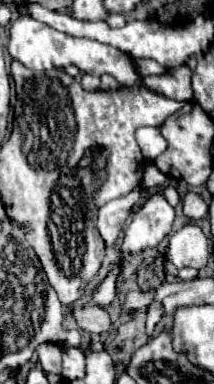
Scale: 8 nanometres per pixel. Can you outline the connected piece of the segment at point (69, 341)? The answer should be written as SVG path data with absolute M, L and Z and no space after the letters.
M45 281L45 317L43 327L39 327L39 335L35 335L35 343L63 343L65 347L77 347L81 343L81 335L77 331L63 329L63 305L57 299L55 289Z

